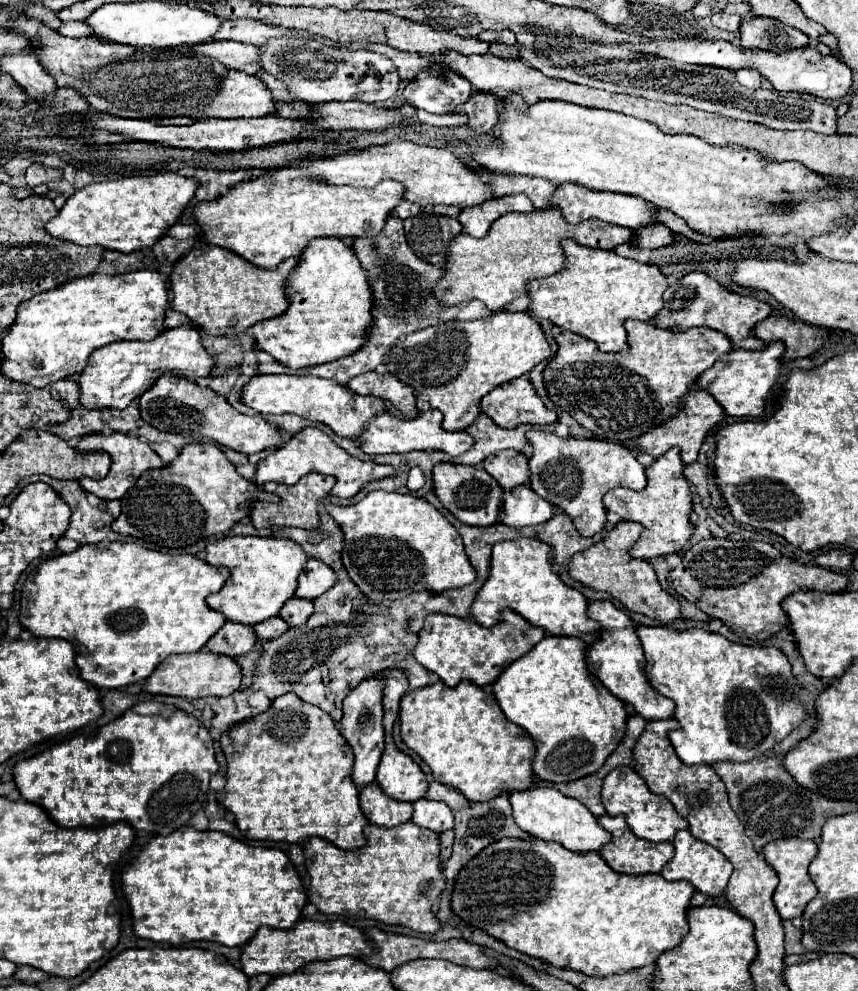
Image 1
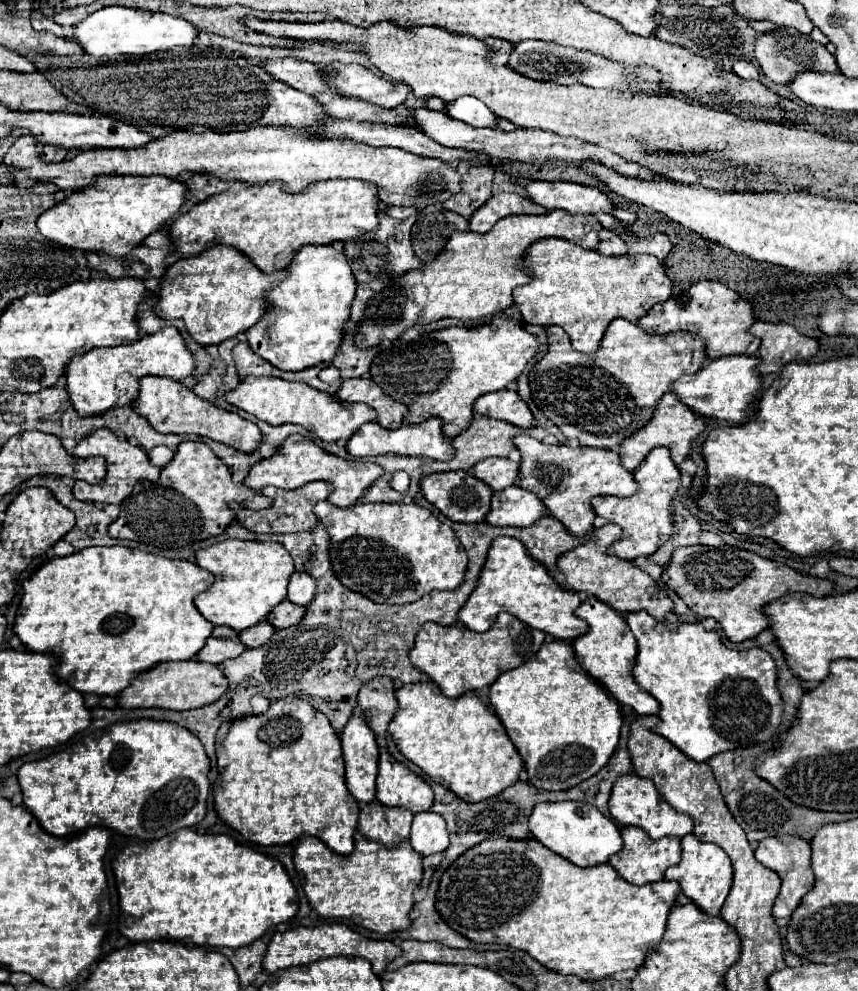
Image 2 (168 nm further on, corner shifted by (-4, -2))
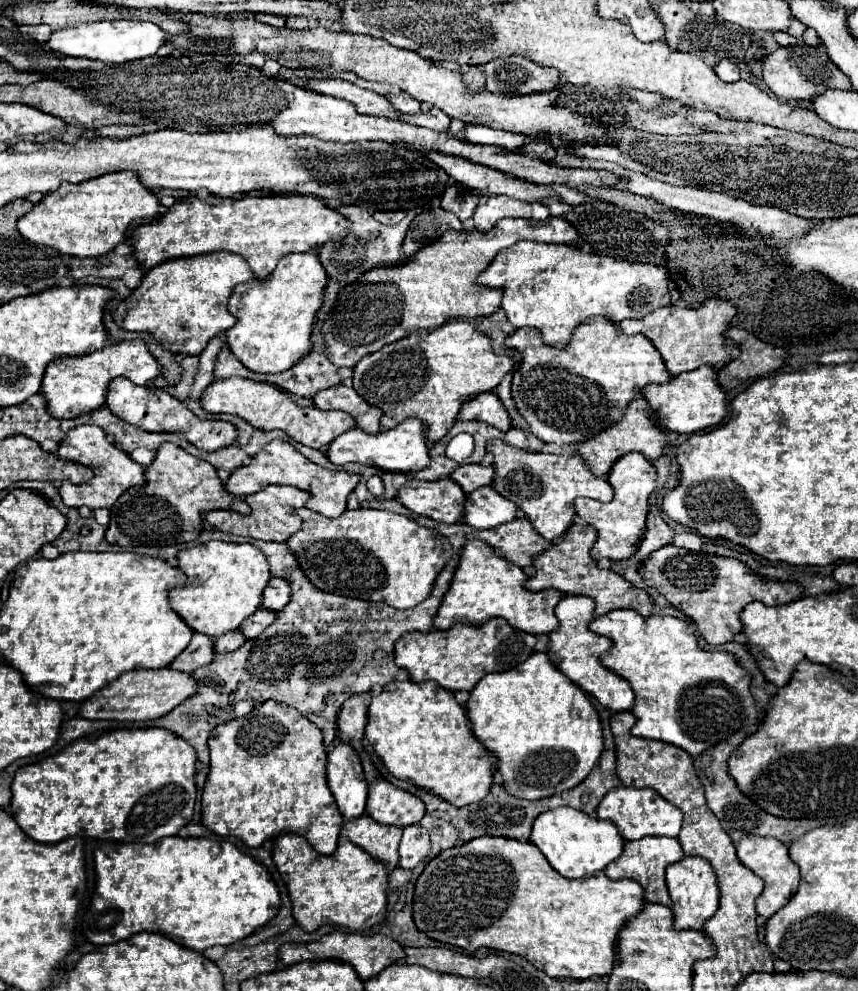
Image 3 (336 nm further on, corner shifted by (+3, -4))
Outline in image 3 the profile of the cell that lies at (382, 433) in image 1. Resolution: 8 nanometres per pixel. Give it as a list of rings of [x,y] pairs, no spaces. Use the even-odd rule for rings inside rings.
[[[407,418],[397,428],[383,430],[375,436],[367,434],[359,428],[347,430],[345,434],[337,436],[329,444],[327,458],[337,466],[343,466],[347,462],[361,462],[361,464],[371,464],[371,466],[377,466],[377,468],[383,468],[383,470],[389,470],[389,472],[415,472],[415,470],[427,468],[431,464],[423,424],[417,418]]]

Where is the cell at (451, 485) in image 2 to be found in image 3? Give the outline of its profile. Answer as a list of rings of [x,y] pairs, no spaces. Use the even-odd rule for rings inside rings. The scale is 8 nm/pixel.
[[[441,478],[435,482],[411,480],[403,484],[397,498],[415,514],[451,524],[463,520],[467,496],[455,480]]]

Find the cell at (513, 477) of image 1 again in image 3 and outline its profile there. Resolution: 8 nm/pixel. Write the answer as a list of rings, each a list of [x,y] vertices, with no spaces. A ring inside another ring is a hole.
[[[461,464],[453,474],[451,478],[463,488],[465,494],[471,494],[473,490],[477,488],[483,488],[483,486],[491,486],[493,484],[493,472],[495,468],[493,466],[481,466],[481,464]]]

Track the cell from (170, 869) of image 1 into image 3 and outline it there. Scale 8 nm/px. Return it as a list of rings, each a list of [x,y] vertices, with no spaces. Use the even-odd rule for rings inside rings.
[[[169,836],[169,838],[163,838],[163,840],[157,840],[155,844],[103,844],[101,848],[95,850],[95,872],[97,872],[97,892],[93,896],[93,902],[91,902],[91,908],[85,912],[85,918],[83,918],[83,934],[89,942],[93,944],[115,944],[119,940],[125,940],[133,934],[139,934],[139,932],[159,932],[159,934],[165,934],[169,938],[175,938],[179,944],[183,944],[185,948],[191,948],[191,950],[197,950],[197,952],[203,952],[205,948],[211,948],[215,944],[221,944],[221,946],[229,946],[229,944],[235,944],[247,936],[251,936],[257,928],[265,926],[269,920],[275,918],[275,914],[279,912],[281,908],[281,896],[279,896],[279,890],[277,890],[277,884],[273,882],[269,870],[253,860],[251,856],[243,854],[237,850],[237,846],[233,846],[231,842],[227,840],[209,840],[209,838],[181,838],[181,836]]]

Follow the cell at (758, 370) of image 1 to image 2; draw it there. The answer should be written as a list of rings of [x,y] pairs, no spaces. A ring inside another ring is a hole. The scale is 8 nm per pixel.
[[[722,356],[698,372],[678,378],[670,392],[674,392],[690,412],[698,412],[702,418],[742,424],[754,416],[754,398],[760,390],[760,376],[754,374],[758,362],[756,356]]]

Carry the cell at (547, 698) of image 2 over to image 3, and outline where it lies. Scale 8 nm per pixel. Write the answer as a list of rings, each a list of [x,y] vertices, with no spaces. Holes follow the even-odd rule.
[[[535,652],[523,664],[507,672],[487,674],[471,690],[467,700],[467,716],[473,734],[499,758],[503,786],[517,798],[539,800],[575,788],[593,770],[603,752],[603,726],[589,696],[573,684],[545,652]]]

